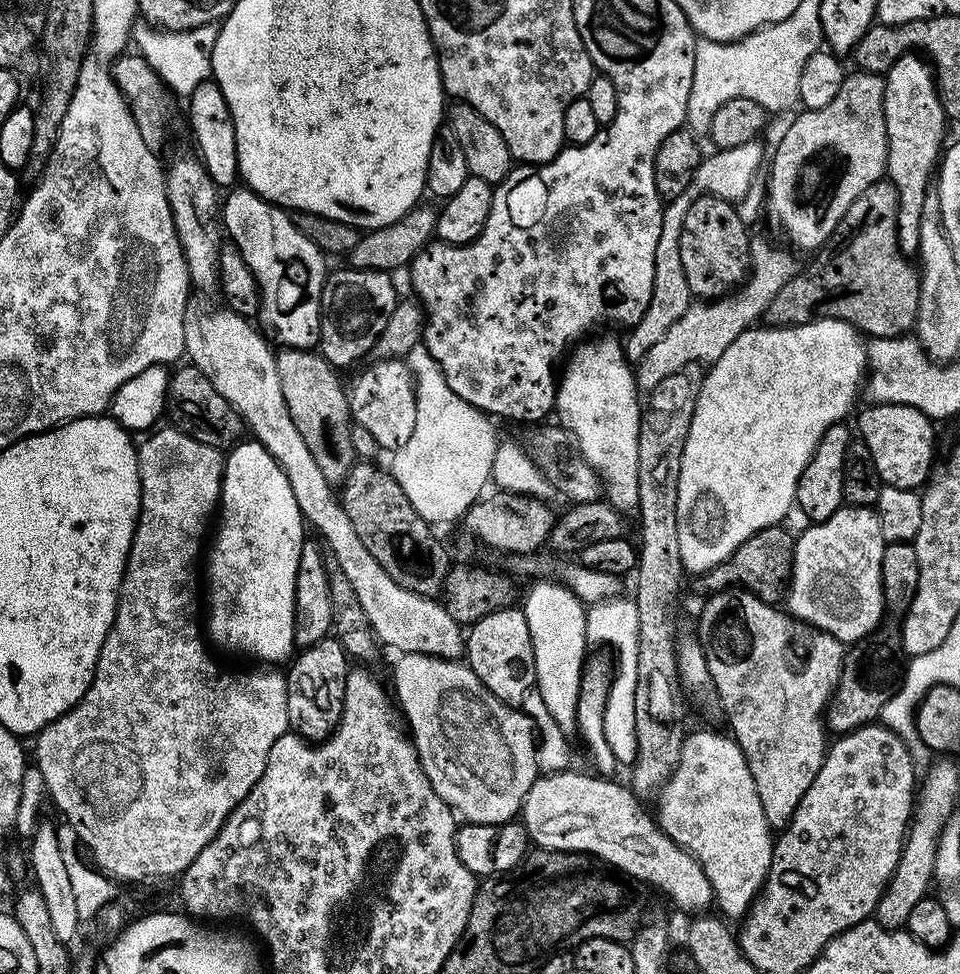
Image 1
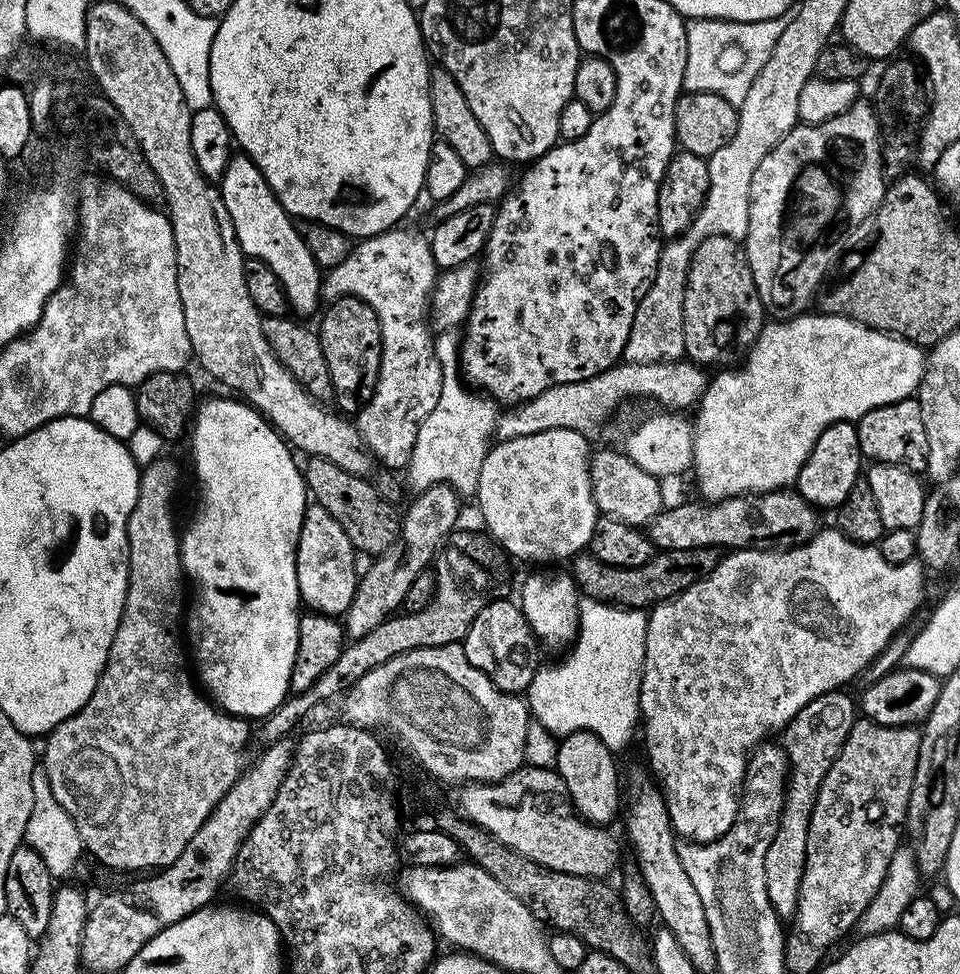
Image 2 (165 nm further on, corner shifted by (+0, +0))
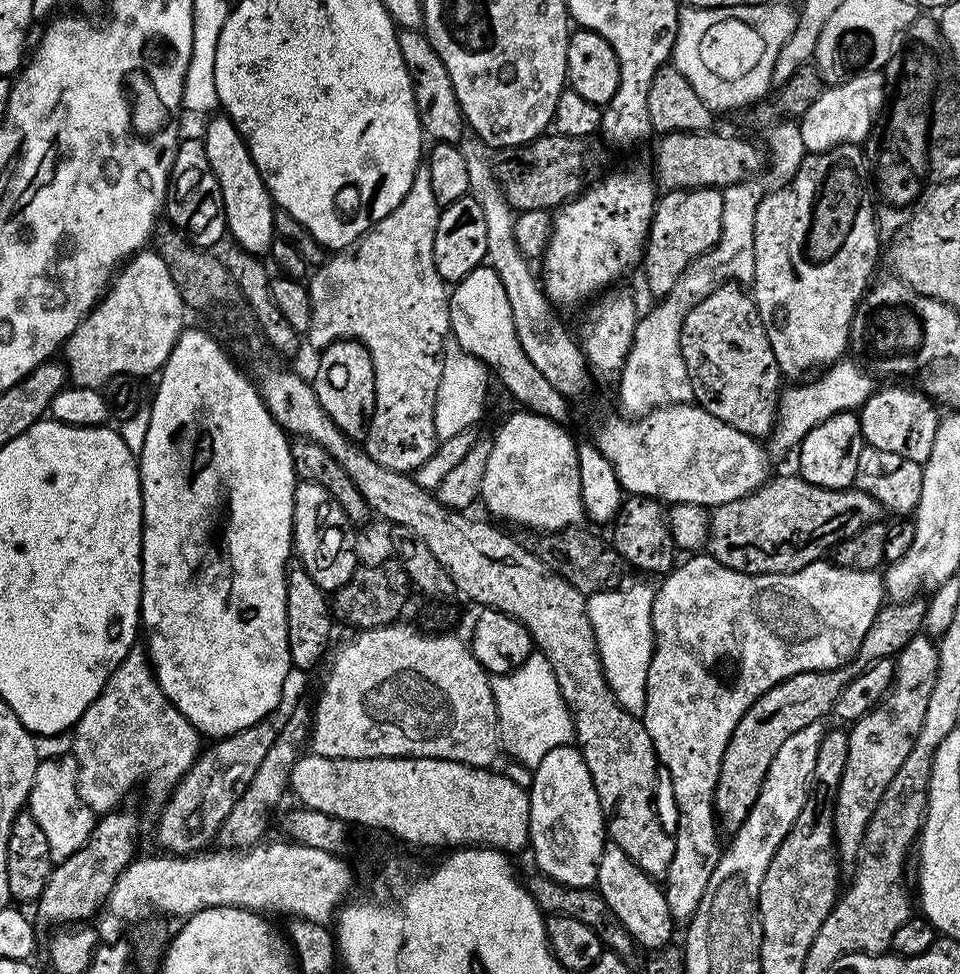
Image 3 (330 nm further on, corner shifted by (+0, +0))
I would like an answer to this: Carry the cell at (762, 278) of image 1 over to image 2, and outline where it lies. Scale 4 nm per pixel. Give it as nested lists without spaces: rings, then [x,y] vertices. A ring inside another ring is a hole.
[[[661,358],[646,364],[630,364],[621,362],[615,368],[608,368],[594,378],[582,382],[566,382],[550,386],[550,390],[542,390],[538,398],[530,398],[526,402],[501,411],[496,417],[497,441],[510,438],[522,438],[526,434],[542,434],[542,430],[574,430],[581,432],[586,438],[596,432],[616,412],[616,407],[631,396],[641,396],[644,400],[653,400],[656,406],[664,410],[691,409],[707,387],[708,376],[699,365],[687,359]]]

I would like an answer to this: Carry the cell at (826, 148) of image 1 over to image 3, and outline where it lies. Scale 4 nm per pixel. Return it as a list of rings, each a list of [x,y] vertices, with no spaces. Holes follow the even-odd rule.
[[[839,144],[825,152],[808,152],[798,168],[798,172],[794,174],[792,181],[788,182],[786,186],[781,186],[782,188],[778,189],[777,192],[769,191],[760,199],[758,214],[754,218],[754,262],[756,263],[754,266],[754,274],[756,275],[754,299],[756,301],[756,309],[760,311],[760,317],[764,323],[766,338],[770,338],[770,346],[774,350],[774,358],[785,377],[807,377],[809,375],[807,372],[811,368],[817,367],[816,369],[819,369],[821,366],[834,364],[847,353],[844,351],[850,347],[848,335],[854,326],[856,309],[859,308],[865,292],[870,287],[870,281],[873,279],[872,271],[876,268],[876,259],[879,256],[881,259],[882,244],[880,248],[880,236],[876,233],[876,208],[872,205],[874,192],[870,187],[870,168],[866,163],[865,149],[864,152],[862,149],[863,147],[860,144]]]

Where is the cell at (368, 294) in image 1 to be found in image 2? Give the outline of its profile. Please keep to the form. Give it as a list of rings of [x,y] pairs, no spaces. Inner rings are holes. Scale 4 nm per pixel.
[[[340,296],[327,307],[323,309],[325,312],[318,335],[322,342],[322,354],[326,354],[326,370],[330,370],[334,404],[341,413],[355,414],[362,411],[366,402],[370,402],[382,366],[378,314],[374,314],[369,304],[353,296]]]

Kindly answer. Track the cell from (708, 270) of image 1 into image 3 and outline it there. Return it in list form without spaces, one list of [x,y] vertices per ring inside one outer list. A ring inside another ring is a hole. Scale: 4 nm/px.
[[[720,282],[713,292],[697,299],[688,311],[682,324],[682,358],[686,362],[688,377],[692,383],[692,394],[695,403],[705,408],[714,418],[722,418],[734,430],[742,430],[742,434],[764,438],[776,427],[776,414],[780,407],[782,391],[782,373],[774,358],[774,350],[770,346],[770,338],[766,338],[764,323],[760,311],[756,309],[756,301],[751,295],[743,292],[736,282]]]

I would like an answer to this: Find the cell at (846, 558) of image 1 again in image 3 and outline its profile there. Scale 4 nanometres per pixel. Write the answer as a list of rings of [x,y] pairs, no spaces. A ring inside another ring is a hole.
[[[696,554],[685,560],[688,561],[685,564],[677,563],[672,571],[661,579],[664,581],[661,582],[660,589],[658,587],[655,589],[652,597],[652,633],[656,644],[652,648],[650,670],[646,674],[646,706],[642,717],[650,734],[650,742],[654,742],[659,767],[663,771],[664,768],[668,771],[668,780],[672,783],[672,796],[676,799],[677,810],[680,811],[680,825],[674,828],[676,837],[674,862],[670,862],[670,870],[662,884],[664,897],[670,906],[670,914],[677,922],[687,922],[696,913],[698,902],[702,902],[702,894],[706,894],[706,882],[710,882],[710,874],[714,874],[714,866],[720,861],[722,843],[720,844],[721,833],[718,831],[714,796],[718,786],[718,770],[722,766],[722,754],[726,754],[726,742],[730,742],[730,734],[734,734],[734,726],[738,726],[742,714],[750,710],[752,703],[762,694],[766,694],[766,690],[778,686],[778,682],[794,674],[821,672],[849,663],[855,657],[858,646],[862,646],[862,638],[866,638],[866,630],[870,630],[870,622],[874,622],[874,618],[886,603],[884,578],[879,571],[846,570],[824,558],[815,560],[813,564],[797,572],[765,576],[751,576],[742,574],[738,570],[730,570],[722,566],[722,562],[707,554]]]

